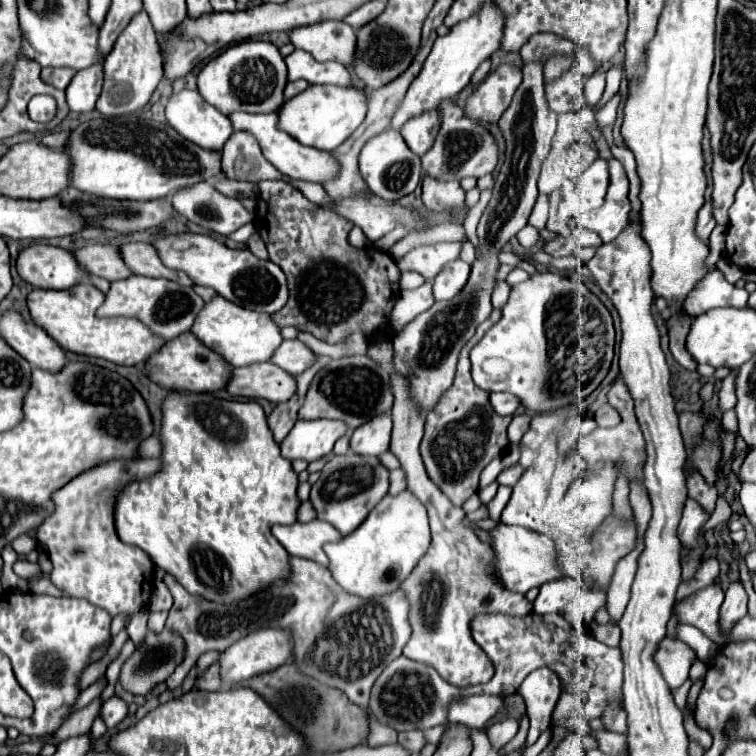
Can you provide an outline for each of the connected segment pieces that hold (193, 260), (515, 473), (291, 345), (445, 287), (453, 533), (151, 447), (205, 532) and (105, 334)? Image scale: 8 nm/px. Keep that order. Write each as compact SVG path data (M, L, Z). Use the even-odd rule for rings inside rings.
M168 234L152 242L162 264L170 270L186 272L194 284L214 288L220 296L248 310L274 314L288 300L288 286L284 272L274 264L256 258L250 250L234 250L206 234Z
M512 464L510 468L506 468L506 470L502 470L502 472L498 474L496 482L498 482L498 484L506 484L506 486L514 486L514 484L518 482L520 474L522 474L522 466L520 466L520 464Z
M284 340L280 348L272 354L270 362L292 376L298 376L316 362L316 356L304 344L300 344L300 340Z
M462 260L448 262L434 278L434 298L450 300L452 296L456 296L456 292L460 292L460 288L464 288L464 284L468 282L468 274L470 266L466 262Z
M392 372L392 442L390 450L400 460L406 472L408 490L422 500L430 516L432 544L408 578L400 584L400 590L410 602L410 626L412 636L404 646L404 656L416 662L432 664L440 676L452 686L466 688L474 684L484 684L494 676L494 666L490 658L472 640L470 622L482 612L504 612L508 616L528 616L532 614L532 602L522 594L502 588L498 570L494 566L492 546L478 538L478 534L464 524L464 510L454 506L448 496L428 478L426 468L420 460L420 440L424 432L424 414L418 402L412 398L410 382L406 376Z
M152 435L140 444L138 455L140 458L157 458L161 454L161 444L158 435Z
M172 392L162 404L162 412L164 412L164 422L162 422L162 430L160 430L160 440L162 440L162 456L160 458L164 462L164 468L158 474L154 474L150 480L132 482L116 498L116 530L118 530L120 540L142 548L154 560L154 564L158 568L172 574L188 592L202 596L202 598L216 602L216 604L244 602L250 596L254 596L256 592L260 592L276 582L286 582L290 578L290 554L280 546L280 542L276 542L270 528L274 524L294 524L296 522L296 514L298 514L298 506L300 506L300 500L296 496L298 474L294 472L292 464L286 458L282 458L280 446L274 442L272 432L266 424L266 414L264 414L262 406L255 400L239 402L220 400L210 394Z
M76 284L68 290L32 290L26 298L30 318L50 338L54 338L66 352L102 358L122 366L138 366L164 344L138 320L128 318L96 318L96 308L104 302L104 294L92 284Z

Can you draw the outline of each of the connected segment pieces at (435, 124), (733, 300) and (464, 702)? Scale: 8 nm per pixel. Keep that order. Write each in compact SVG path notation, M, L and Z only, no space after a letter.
M428 110L428 112L422 112L420 116L410 118L402 126L400 134L404 136L404 140L412 148L412 152L422 156L424 152L428 152L428 148L432 148L438 128L440 128L438 112L436 110Z
M714 266L686 298L684 308L690 316L700 316L712 308L722 306L746 306L748 292L726 282L724 274Z
M464 696L452 700L448 708L448 722L460 722L470 728L484 728L504 708L506 702L500 696Z

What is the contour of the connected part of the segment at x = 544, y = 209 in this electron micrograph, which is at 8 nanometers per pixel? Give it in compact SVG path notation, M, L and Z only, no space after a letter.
M540 194L538 200L536 200L536 204L534 204L534 210L532 210L528 222L530 222L534 228L540 230L540 228L546 226L546 220L548 220L548 198L546 198L544 194Z

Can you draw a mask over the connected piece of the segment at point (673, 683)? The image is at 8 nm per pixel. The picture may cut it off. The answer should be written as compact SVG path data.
M662 638L654 654L654 662L658 664L662 678L672 690L684 684L694 658L696 656L692 648L688 648L680 640L670 640L670 638Z

